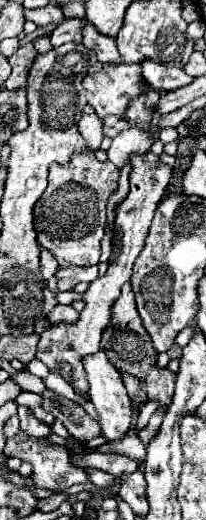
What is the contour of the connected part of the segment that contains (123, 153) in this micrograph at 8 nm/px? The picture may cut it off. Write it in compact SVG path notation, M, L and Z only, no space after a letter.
M128 128L112 140L112 146L108 148L108 160L122 168L122 164L130 162L132 154L148 152L150 146L152 146L150 132L144 132L140 128Z

